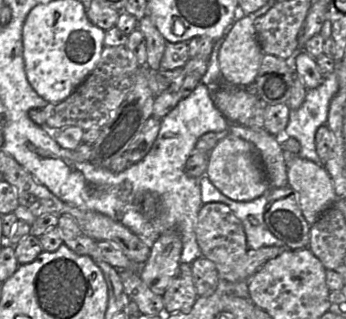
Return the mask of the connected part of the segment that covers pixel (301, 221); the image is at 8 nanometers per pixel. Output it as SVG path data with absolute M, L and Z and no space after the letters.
M270 188L265 207L265 223L271 233L290 250L307 248L310 225L304 218L292 188Z

